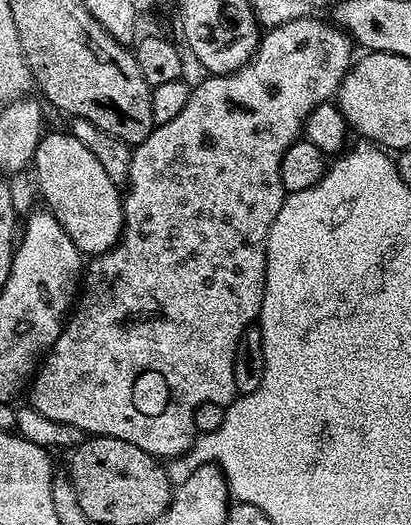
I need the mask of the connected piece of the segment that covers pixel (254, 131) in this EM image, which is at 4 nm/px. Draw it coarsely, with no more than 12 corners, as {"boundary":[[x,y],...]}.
{"boundary":[[269,28],[133,148],[29,406],[159,461],[238,395],[280,161],[356,47]]}

